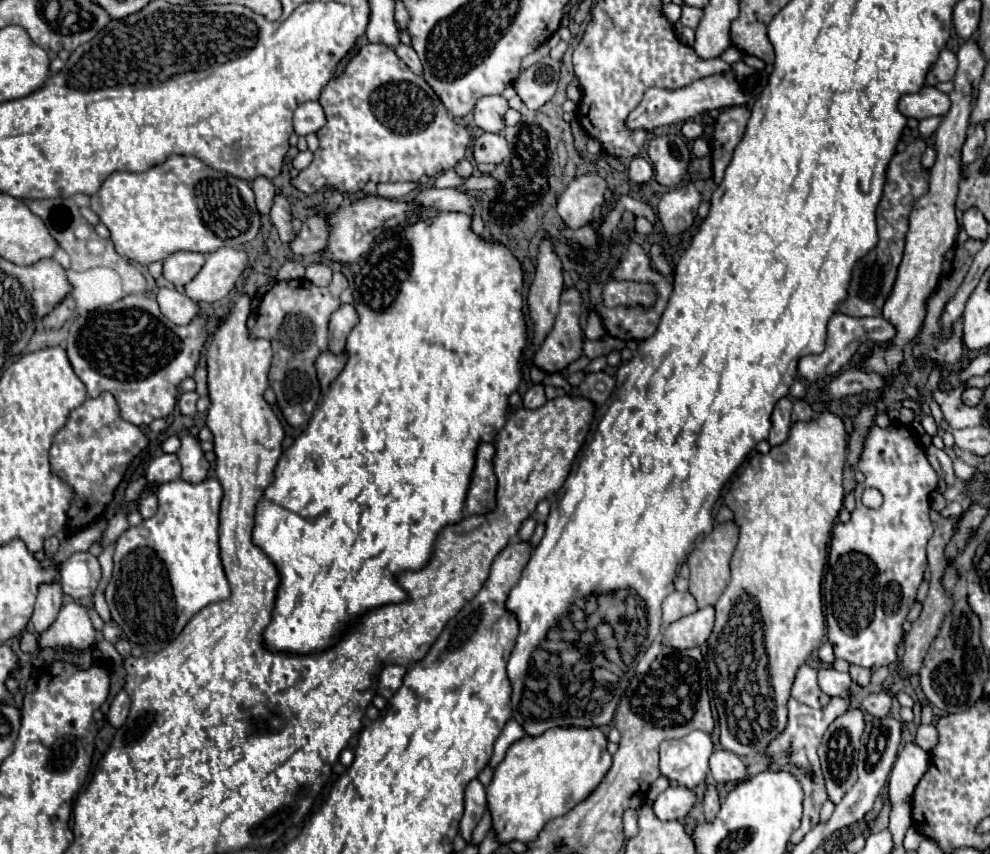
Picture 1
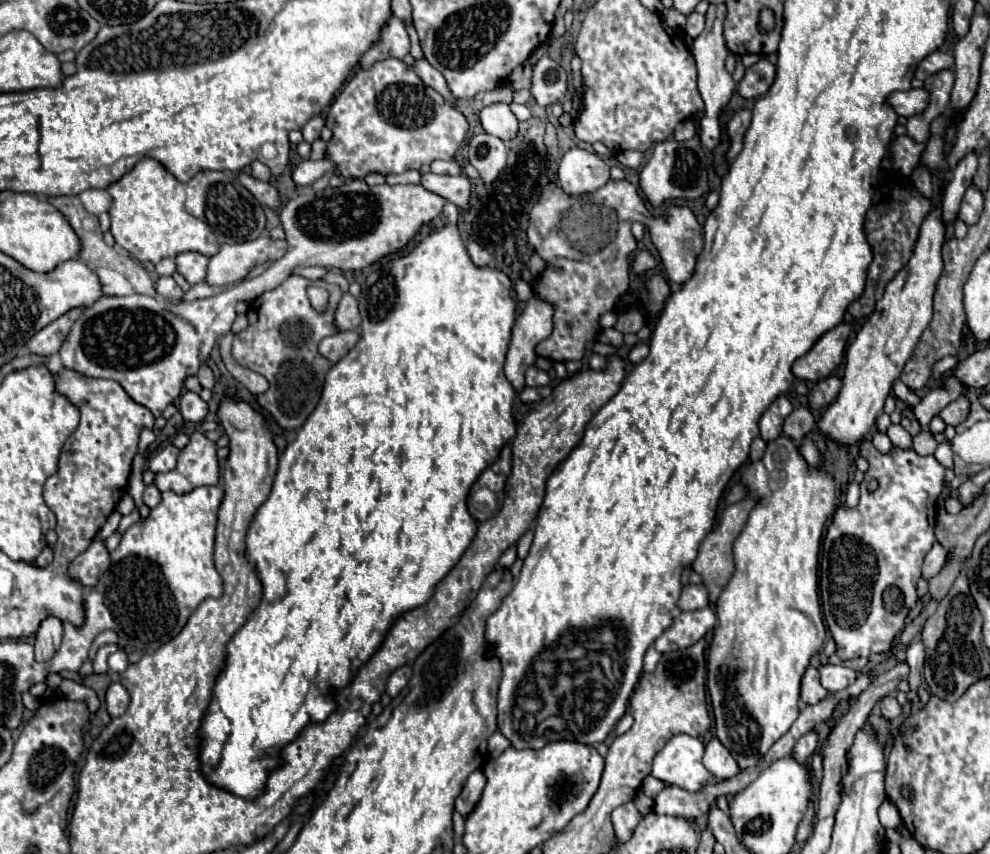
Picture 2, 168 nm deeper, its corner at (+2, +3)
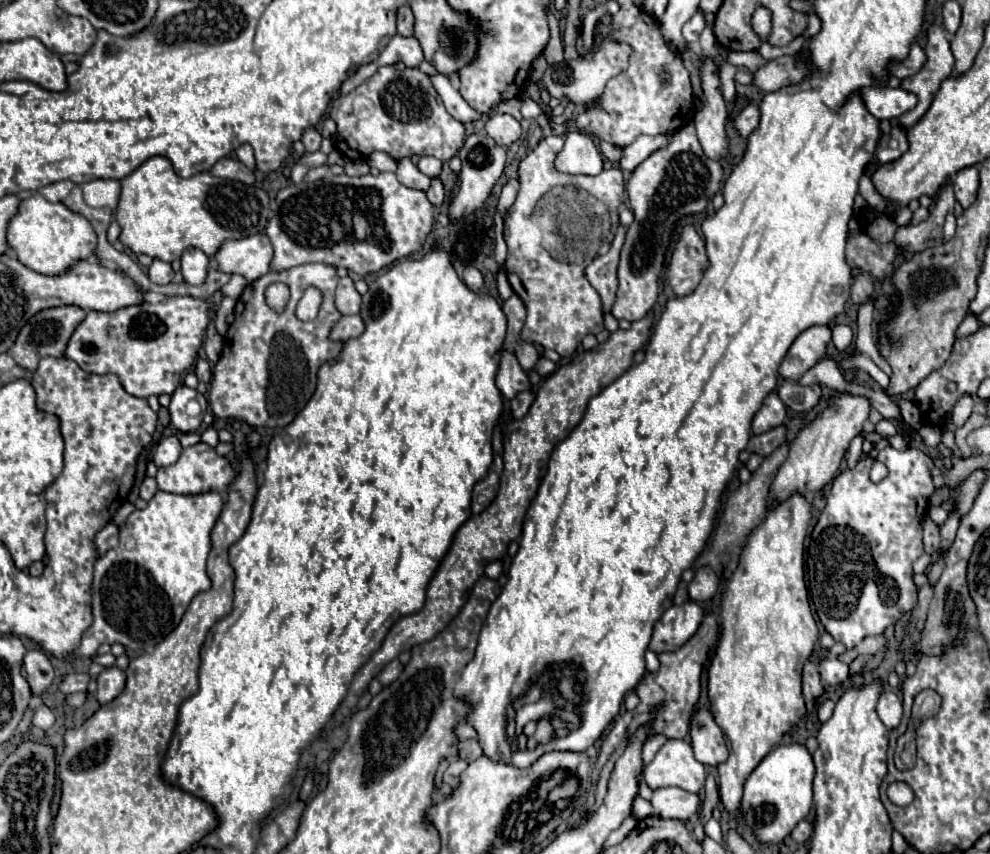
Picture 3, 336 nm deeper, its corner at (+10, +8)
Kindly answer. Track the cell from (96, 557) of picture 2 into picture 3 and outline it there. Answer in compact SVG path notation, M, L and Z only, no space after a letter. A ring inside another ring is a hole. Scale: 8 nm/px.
M110 522L110 524L104 526L104 530L100 530L96 534L96 548L98 548L100 554L104 554L108 548L116 548L118 532L120 532L120 528L114 522Z

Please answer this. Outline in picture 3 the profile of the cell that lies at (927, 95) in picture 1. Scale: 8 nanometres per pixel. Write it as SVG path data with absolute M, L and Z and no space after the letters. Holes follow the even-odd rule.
M866 86L858 90L864 106L876 120L898 118L900 114L912 110L916 106L916 96L902 88L888 86Z

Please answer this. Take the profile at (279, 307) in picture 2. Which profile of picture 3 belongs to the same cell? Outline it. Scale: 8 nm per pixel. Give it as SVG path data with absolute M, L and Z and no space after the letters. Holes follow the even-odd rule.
M302 264L284 272L268 272L246 286L234 308L234 322L224 340L224 352L214 366L210 384L210 408L220 418L240 418L250 426L284 428L306 406L316 390L316 372L322 364L340 356L344 342L332 342L330 330L340 320L334 306L338 274L328 264ZM270 282L284 282L290 288L290 302L284 314L276 314L264 302L264 290ZM308 286L322 290L320 314L312 322L296 318L296 304Z

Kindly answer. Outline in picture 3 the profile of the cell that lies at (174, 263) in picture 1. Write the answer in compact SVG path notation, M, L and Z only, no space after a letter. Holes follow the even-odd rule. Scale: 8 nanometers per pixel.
M190 248L182 254L182 276L192 286L202 286L208 274L208 256L202 250Z

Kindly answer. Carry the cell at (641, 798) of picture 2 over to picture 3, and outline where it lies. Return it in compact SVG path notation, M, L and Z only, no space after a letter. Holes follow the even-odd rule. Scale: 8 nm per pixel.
M636 798L634 800L634 816L638 818L638 820L644 820L644 818L648 818L652 814L652 804L648 802L648 800L644 800L644 798Z

